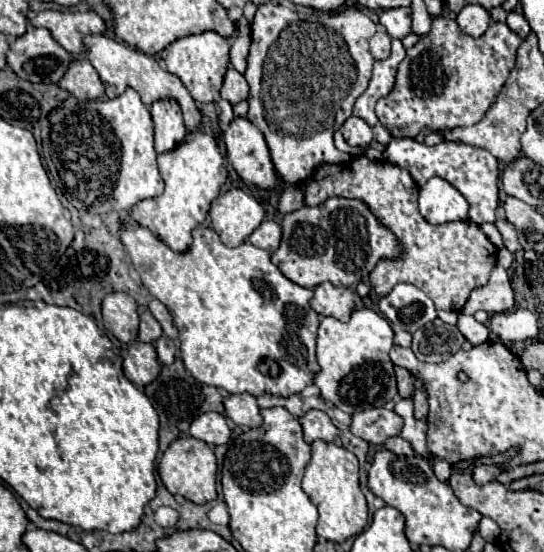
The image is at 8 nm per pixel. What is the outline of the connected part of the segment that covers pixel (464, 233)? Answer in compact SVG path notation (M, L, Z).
M358 157L340 165L320 165L316 173L302 183L302 189L304 189L304 201L310 207L322 205L330 197L348 197L348 199L364 201L370 207L370 211L380 219L380 223L392 229L392 233L398 237L398 241L404 247L402 257L396 261L380 261L370 273L370 285L380 297L390 293L396 283L412 283L434 301L436 309L460 311L468 295L474 289L486 285L490 277L490 269L496 265L498 249L488 241L488 237L480 231L476 223L454 221L454 223L444 223L444 225L430 225L428 221L424 221L424 217L418 213L418 185L410 177L410 173L406 173L406 169L398 165L390 165L388 161L370 161L366 157Z

